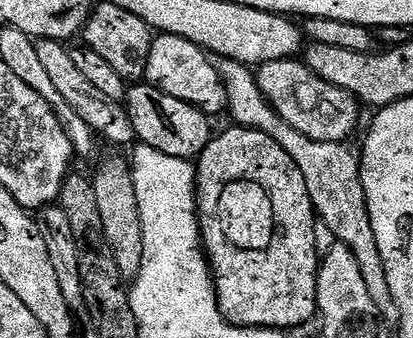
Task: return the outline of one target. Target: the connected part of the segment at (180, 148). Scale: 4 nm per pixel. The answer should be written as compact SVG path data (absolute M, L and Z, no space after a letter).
M145 81L135 82L127 90L124 106L130 114L135 140L152 145L152 149L160 149L160 153L168 153L168 157L197 160L212 138L212 119L203 108L193 107L188 101L179 101L177 97L168 97L168 93L160 93L160 89Z

